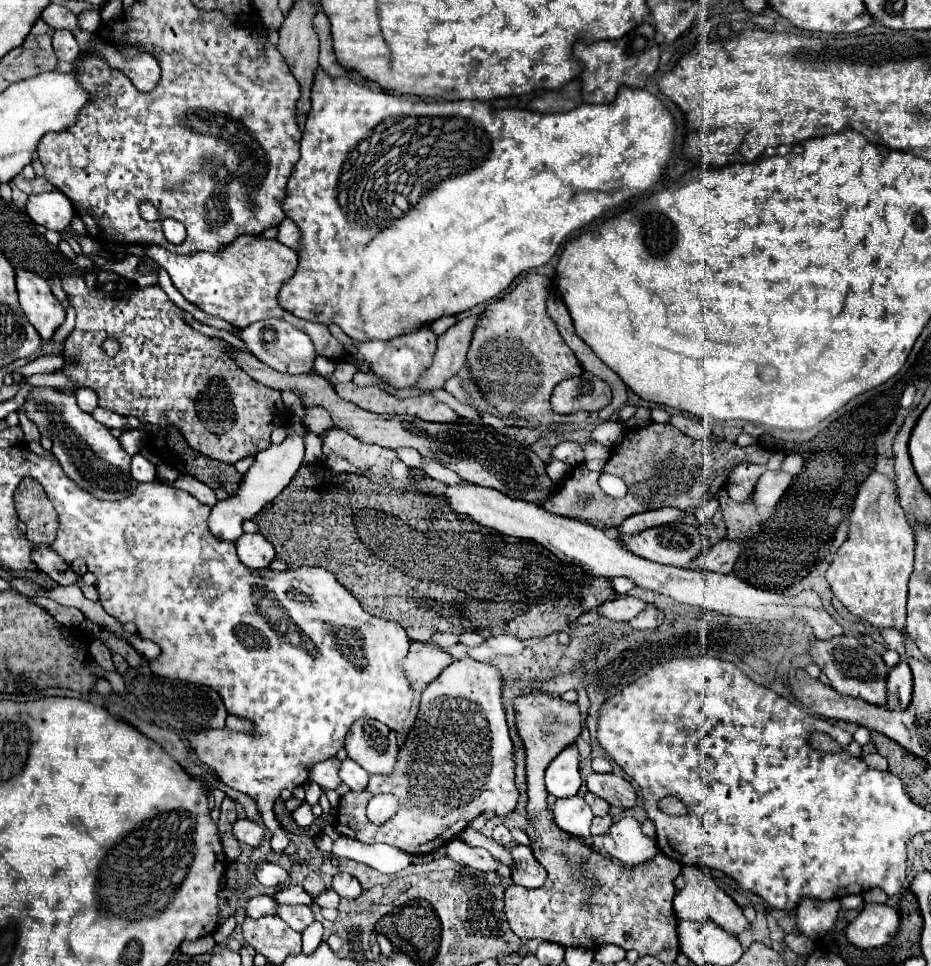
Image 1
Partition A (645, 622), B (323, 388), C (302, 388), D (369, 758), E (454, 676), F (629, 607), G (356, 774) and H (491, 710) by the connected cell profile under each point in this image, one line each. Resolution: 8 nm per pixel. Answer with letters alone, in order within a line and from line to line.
A
B C
D
E H
F
G

